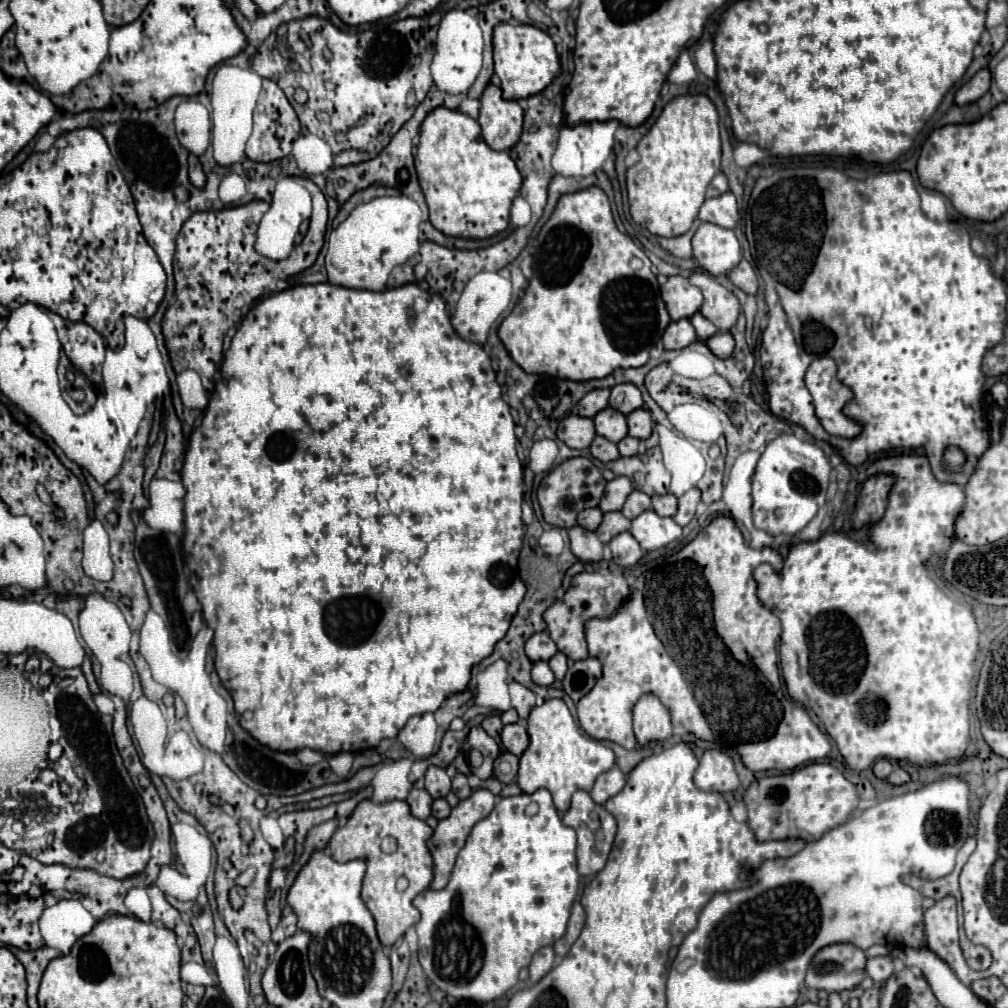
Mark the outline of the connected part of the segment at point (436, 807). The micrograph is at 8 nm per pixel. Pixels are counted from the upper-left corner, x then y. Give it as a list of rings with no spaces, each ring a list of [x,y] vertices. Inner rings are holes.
[[[444,798],[434,800],[434,804],[432,804],[432,816],[438,818],[438,820],[442,820],[442,818],[446,818],[448,814],[450,814],[450,806],[448,806],[448,802],[446,802]]]

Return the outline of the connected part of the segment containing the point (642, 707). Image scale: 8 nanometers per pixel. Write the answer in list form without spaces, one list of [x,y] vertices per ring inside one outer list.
[[[644,694],[634,706],[634,734],[638,744],[672,736],[670,710],[654,694]]]

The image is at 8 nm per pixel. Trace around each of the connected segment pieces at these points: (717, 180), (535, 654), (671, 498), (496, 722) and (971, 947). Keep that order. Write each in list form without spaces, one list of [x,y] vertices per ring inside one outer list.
[[[718,172],[714,178],[712,178],[712,182],[708,184],[708,190],[706,190],[706,198],[714,198],[714,196],[720,196],[720,194],[724,194],[728,190],[728,180],[726,180],[726,176],[722,174],[722,172]]]
[[[544,630],[544,632],[538,632],[538,634],[534,634],[534,636],[530,636],[530,638],[526,640],[524,650],[526,650],[526,656],[528,656],[532,662],[550,660],[550,658],[558,652],[556,644],[552,642],[552,638],[548,636],[546,630]]]
[[[654,494],[652,496],[652,508],[660,516],[674,516],[676,514],[676,496],[674,494]]]
[[[490,714],[490,716],[486,716],[486,718],[482,720],[482,728],[486,730],[488,736],[496,738],[496,736],[500,734],[500,730],[504,728],[504,724],[502,724],[502,720],[500,720],[498,714]]]
[[[960,938],[960,948],[964,952],[964,960],[972,970],[986,970],[992,964],[992,956],[988,948],[976,946],[968,938]]]

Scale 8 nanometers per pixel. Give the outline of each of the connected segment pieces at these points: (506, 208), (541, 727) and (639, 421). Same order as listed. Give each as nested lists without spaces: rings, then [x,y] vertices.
[[[442,106],[432,110],[420,126],[420,142],[414,164],[430,210],[430,222],[436,230],[458,238],[490,238],[506,230],[510,222],[510,206],[522,186],[522,176],[508,152],[494,152],[486,146],[480,134],[480,124],[474,118]]]
[[[560,698],[546,700],[542,706],[536,706],[528,716],[528,750],[520,756],[518,786],[522,792],[532,794],[538,788],[546,788],[552,794],[554,806],[558,812],[566,812],[570,798],[576,790],[590,790],[594,780],[614,766],[614,752],[604,746],[600,740],[590,738],[572,718],[568,706]]]
[[[640,408],[640,410],[634,410],[632,414],[626,416],[626,422],[628,422],[628,434],[632,438],[638,438],[638,440],[646,440],[650,434],[652,434],[652,418],[650,418],[650,412],[646,408]]]

